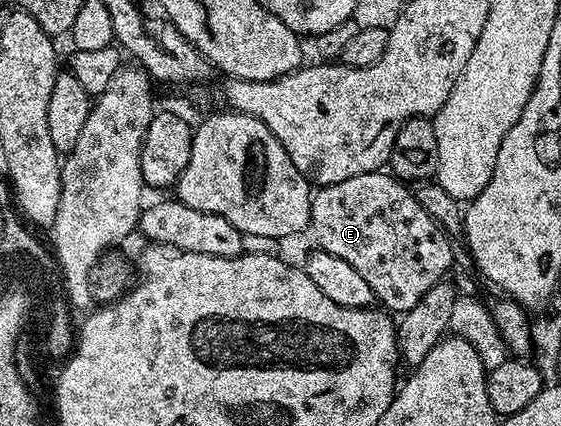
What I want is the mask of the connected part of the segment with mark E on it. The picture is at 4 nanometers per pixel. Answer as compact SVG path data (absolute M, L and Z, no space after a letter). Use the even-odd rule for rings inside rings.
M392 172L364 173L355 175L355 179L343 179L343 183L323 185L312 194L312 198L309 223L311 233L317 236L316 244L338 259L344 259L350 267L355 267L355 271L359 271L361 278L367 282L367 287L371 287L374 298L382 301L380 304L386 310L397 315L406 313L438 281L446 280L445 272L453 265L450 234L438 227L423 207L419 207L414 190L406 182L397 180Z

